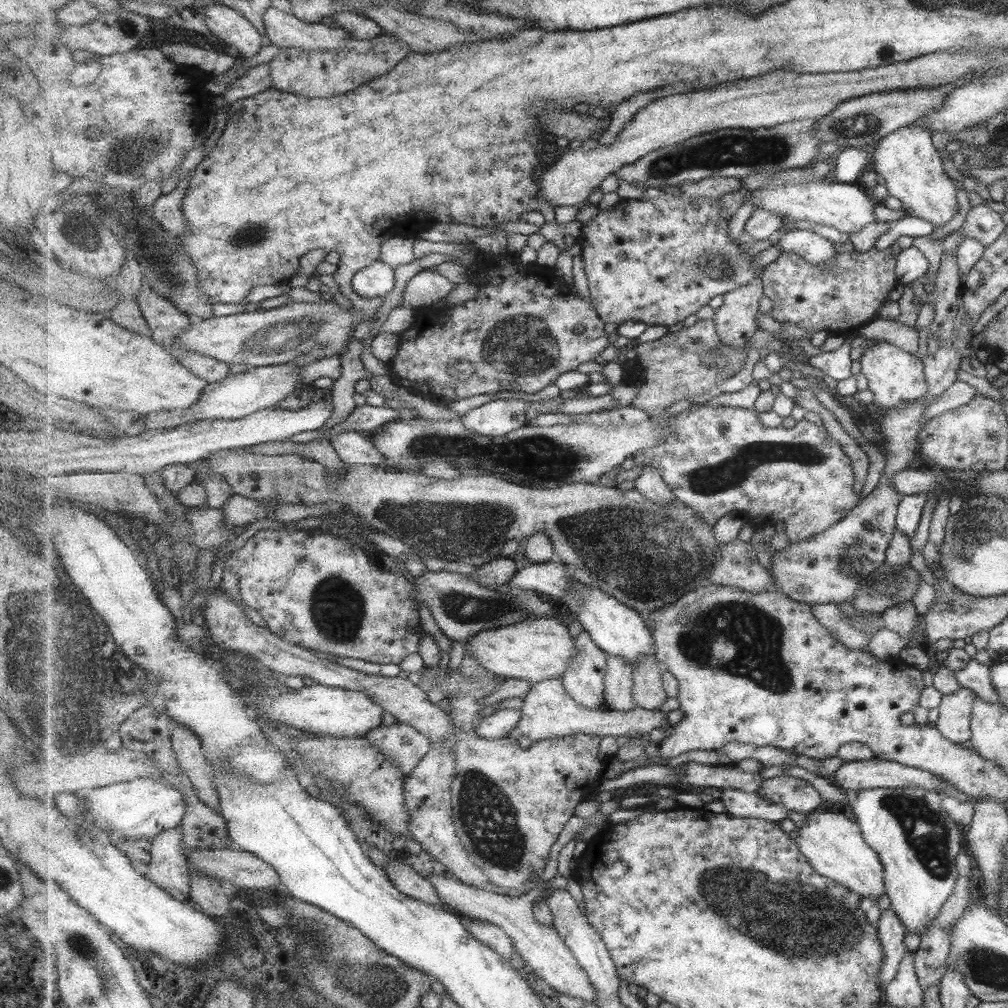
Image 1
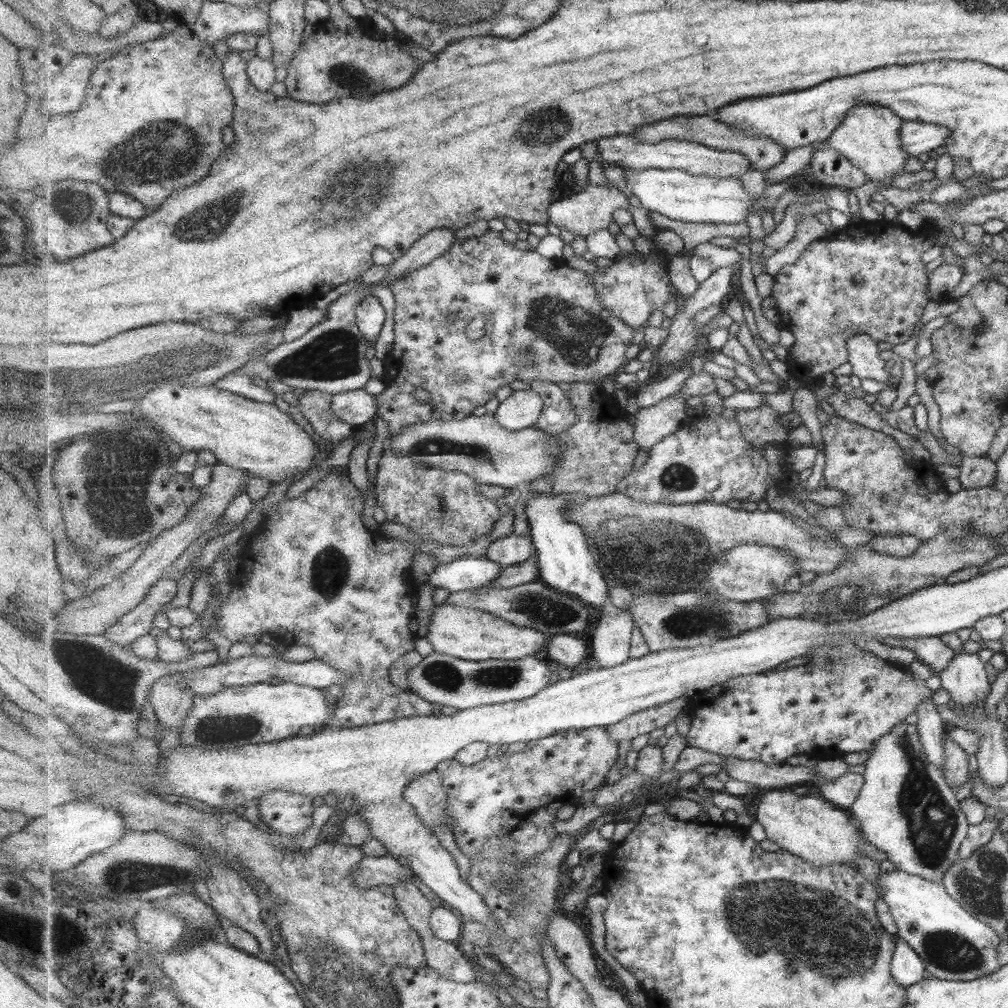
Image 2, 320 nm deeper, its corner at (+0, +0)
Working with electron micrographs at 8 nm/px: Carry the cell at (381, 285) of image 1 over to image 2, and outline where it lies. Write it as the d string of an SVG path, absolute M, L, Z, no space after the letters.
M372 295L363 299L356 310L356 323L367 340L377 342L387 320L387 312L381 302Z

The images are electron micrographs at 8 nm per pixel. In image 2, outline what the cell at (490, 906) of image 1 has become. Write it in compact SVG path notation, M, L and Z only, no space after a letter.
M386 854L383 856L364 856L354 870L354 882L358 886L375 888L376 886L394 886L399 881L411 879L415 875L413 870L399 864L398 859Z

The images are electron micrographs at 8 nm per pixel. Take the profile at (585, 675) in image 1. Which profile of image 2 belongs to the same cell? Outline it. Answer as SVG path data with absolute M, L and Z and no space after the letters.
M555 635L549 638L545 656L556 661L561 667L573 669L589 660L589 648L587 654L585 648L585 642L574 635Z

